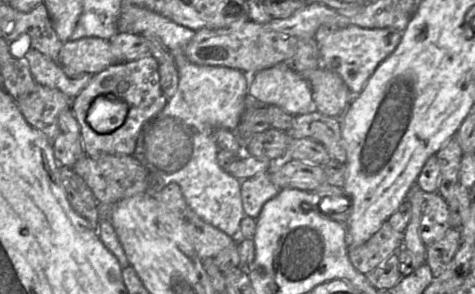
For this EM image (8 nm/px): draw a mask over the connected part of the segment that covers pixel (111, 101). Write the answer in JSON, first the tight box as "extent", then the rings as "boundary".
{"extent":[86,96,127,133],"boundary":[[[99,96],[90,106],[86,122],[97,133],[110,133],[120,127],[127,115],[127,105],[113,96]]]}

